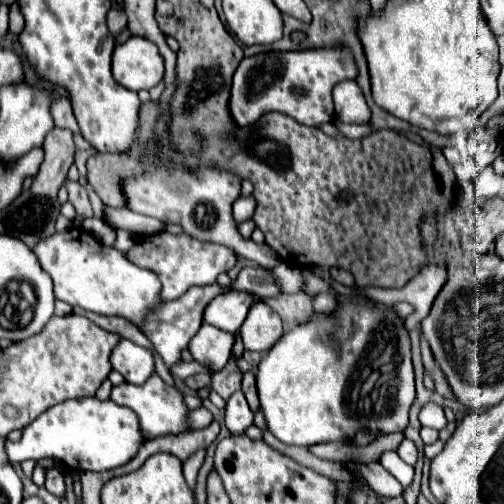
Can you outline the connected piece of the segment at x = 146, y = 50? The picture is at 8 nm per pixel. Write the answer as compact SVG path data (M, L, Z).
M130 36L114 48L112 76L128 90L150 90L164 78L164 60L148 38Z

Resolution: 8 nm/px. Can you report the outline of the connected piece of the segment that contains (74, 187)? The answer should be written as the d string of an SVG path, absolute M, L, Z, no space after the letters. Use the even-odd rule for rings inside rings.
M66 180L66 188L68 188L68 200L76 206L76 212L82 214L84 218L90 218L92 216L92 206L90 206L86 186L82 186L80 182Z

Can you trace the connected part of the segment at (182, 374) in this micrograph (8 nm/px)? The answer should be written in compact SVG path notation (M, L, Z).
M180 360L178 364L174 364L174 368L170 368L170 372L172 372L172 376L184 380L184 378L196 374L196 372L210 372L210 370L202 368L198 362L184 362L184 360Z

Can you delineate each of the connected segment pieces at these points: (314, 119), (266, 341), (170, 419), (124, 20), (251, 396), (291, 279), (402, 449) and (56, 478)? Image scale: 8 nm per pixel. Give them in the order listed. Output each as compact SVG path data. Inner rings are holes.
M318 48L300 52L268 52L244 58L234 74L230 112L238 126L254 124L264 112L276 110L292 116L300 124L320 126L335 118L332 89L342 80L356 78L356 64L346 48ZM294 86L306 90L306 98L292 94Z
M260 300L250 308L240 328L240 336L246 350L268 352L268 348L282 336L282 320L266 302Z
M156 372L140 386L136 384L120 384L120 386L114 386L112 388L112 396L110 396L112 402L120 404L120 406L128 406L130 410L134 410L140 418L140 424L142 424L142 434L146 436L146 440L150 438L156 438L156 436L162 436L162 434L180 434L186 428L186 414L188 414L188 408L182 400L182 394L174 388L174 386L168 386Z
M111 8L107 14L107 26L113 36L120 34L128 24L128 18L123 10Z
M246 372L244 380L242 380L242 392L248 400L250 410L253 413L258 412L260 404L258 404L258 394L256 394L256 380L254 380L254 372Z
M280 262L276 268L272 268L272 272L274 272L274 276L276 276L276 280L278 280L280 288L282 288L282 292L294 294L294 292L300 292L304 288L306 280L304 280L300 268L290 268L288 264Z
M402 440L402 444L398 446L398 450L396 450L398 454L400 454L400 458L404 460L404 462L408 462L408 464L416 464L416 460L418 460L418 448L416 448L416 444L412 442L412 440Z
M46 468L46 490L56 494L56 496L64 496L64 478L62 472L58 472L56 468Z

